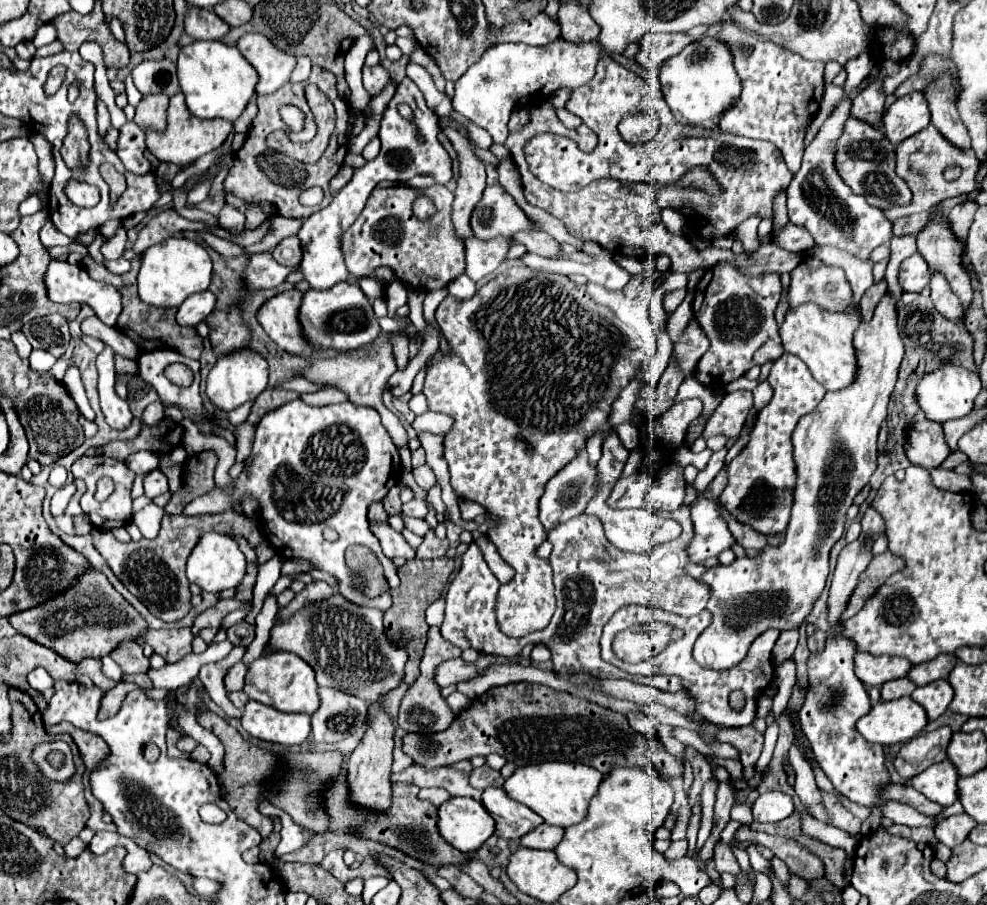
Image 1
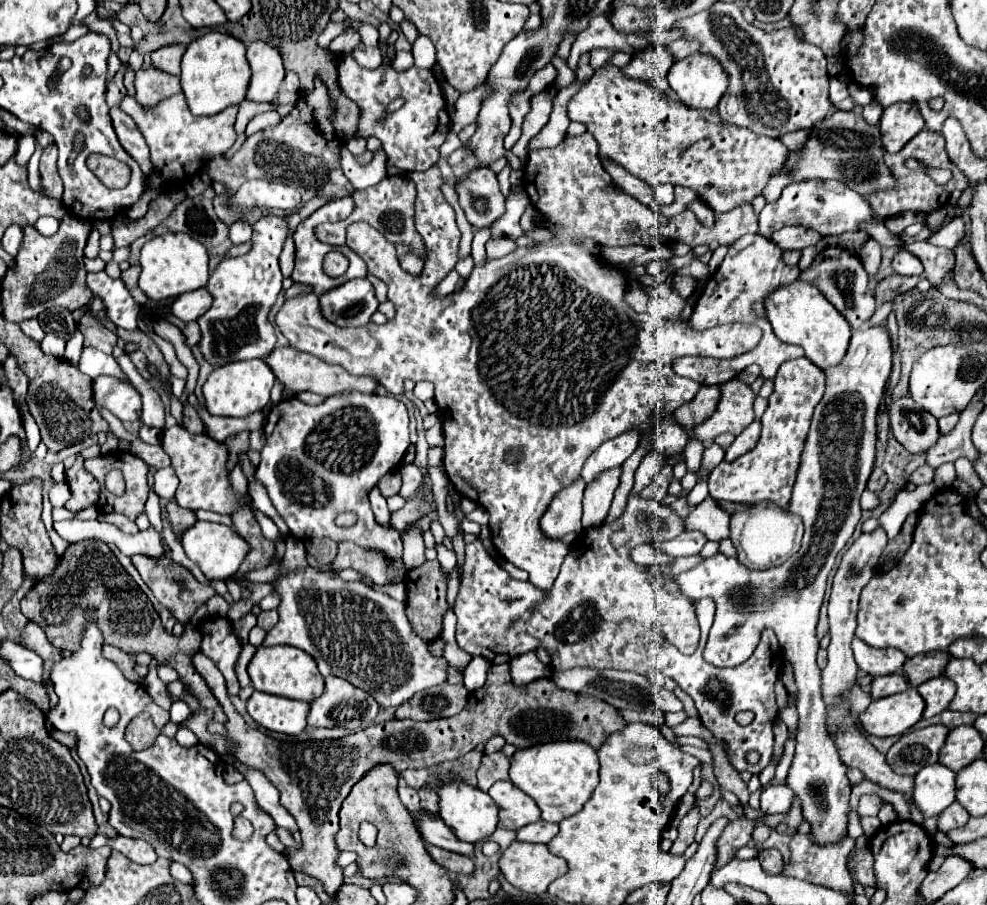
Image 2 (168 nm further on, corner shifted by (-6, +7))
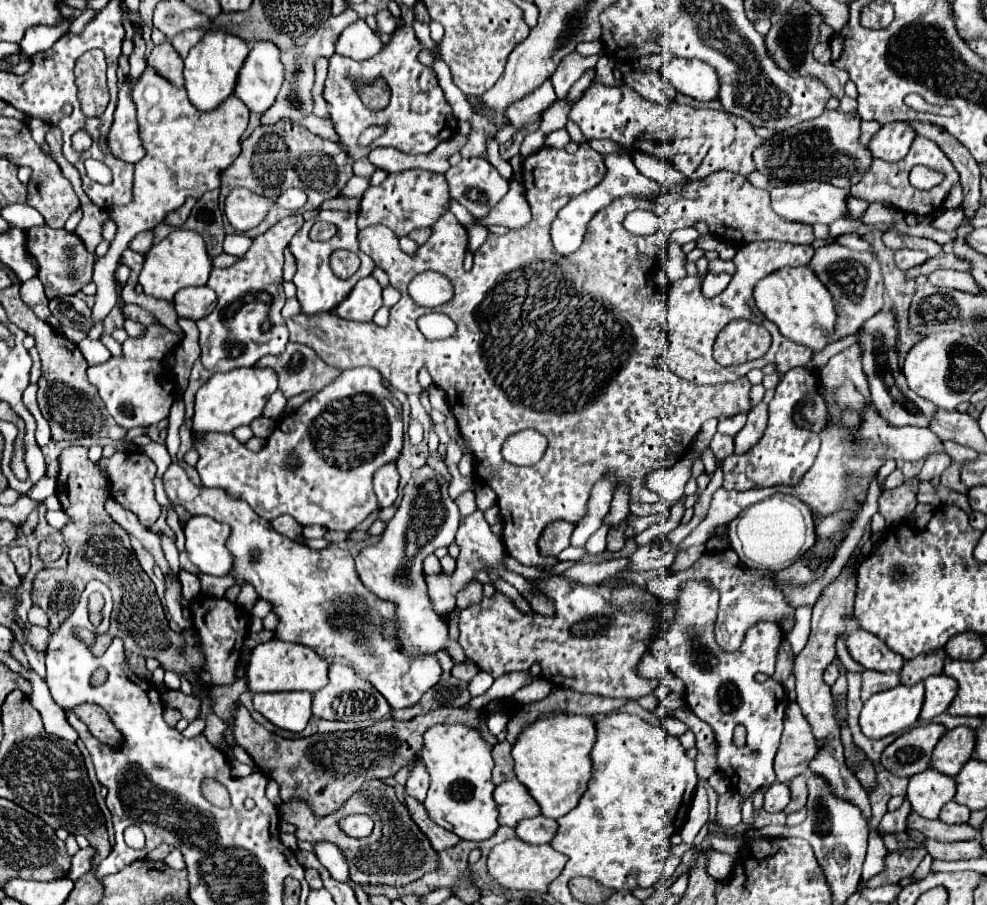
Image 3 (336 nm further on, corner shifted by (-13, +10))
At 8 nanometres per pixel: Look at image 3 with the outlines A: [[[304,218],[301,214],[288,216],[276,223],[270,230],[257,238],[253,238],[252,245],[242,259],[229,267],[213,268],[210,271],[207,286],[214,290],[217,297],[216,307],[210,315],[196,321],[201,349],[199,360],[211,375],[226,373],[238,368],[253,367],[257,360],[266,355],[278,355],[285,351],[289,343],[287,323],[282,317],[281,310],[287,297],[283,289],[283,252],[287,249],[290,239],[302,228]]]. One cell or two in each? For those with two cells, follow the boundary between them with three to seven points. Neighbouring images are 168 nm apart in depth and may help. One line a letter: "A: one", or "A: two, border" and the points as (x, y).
A: one

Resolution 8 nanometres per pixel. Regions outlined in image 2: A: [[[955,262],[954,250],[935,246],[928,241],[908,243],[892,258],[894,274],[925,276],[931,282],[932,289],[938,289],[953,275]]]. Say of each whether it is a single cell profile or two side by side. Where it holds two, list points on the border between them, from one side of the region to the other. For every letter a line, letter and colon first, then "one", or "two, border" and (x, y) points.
A: two, border (904, 250), (907, 249), (920, 261), (924, 275)

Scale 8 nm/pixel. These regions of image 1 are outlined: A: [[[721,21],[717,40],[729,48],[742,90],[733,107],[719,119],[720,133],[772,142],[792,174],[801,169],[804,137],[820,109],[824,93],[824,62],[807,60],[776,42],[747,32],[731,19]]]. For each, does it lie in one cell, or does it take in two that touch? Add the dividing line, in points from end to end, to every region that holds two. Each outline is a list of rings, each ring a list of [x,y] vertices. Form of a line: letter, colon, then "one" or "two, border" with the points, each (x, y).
A: one

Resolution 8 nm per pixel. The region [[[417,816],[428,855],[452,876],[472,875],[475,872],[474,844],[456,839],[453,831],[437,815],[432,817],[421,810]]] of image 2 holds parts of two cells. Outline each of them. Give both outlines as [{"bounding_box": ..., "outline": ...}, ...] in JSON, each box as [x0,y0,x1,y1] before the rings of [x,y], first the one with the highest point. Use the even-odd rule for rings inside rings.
[{"bounding_box":[417,810,474,858],"outline":[[[421,810],[417,816],[420,819],[420,835],[426,845],[430,844],[458,855],[474,858],[474,844],[456,839],[453,831],[437,815],[432,817]]]},{"bounding_box":[426,844,475,876],"outline":[[[430,844],[426,846],[426,849],[428,849],[428,855],[431,855],[431,858],[452,876],[470,876],[475,872],[475,863],[472,857],[458,855],[458,853],[452,853],[452,851]]]}]

